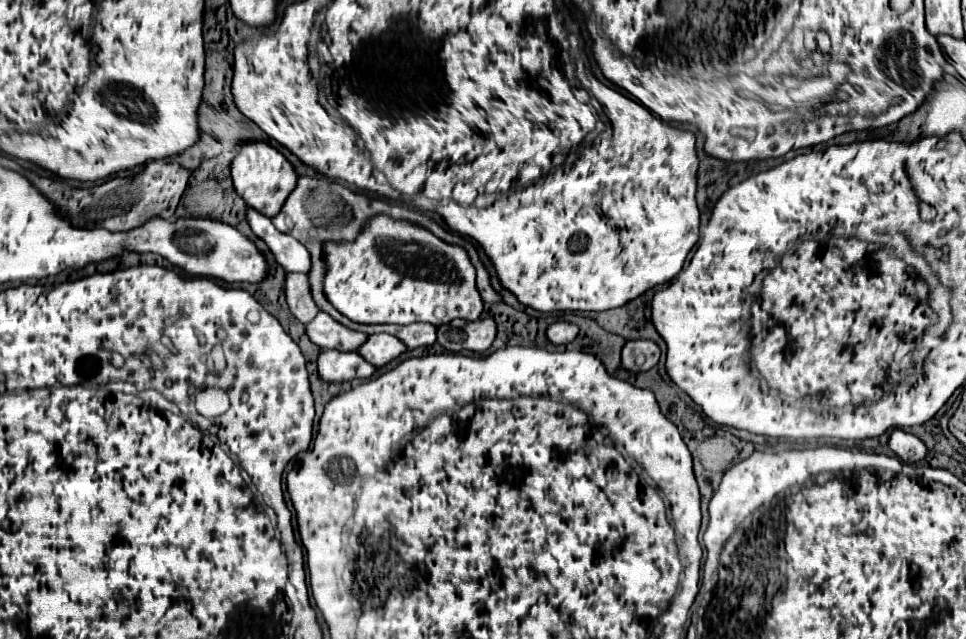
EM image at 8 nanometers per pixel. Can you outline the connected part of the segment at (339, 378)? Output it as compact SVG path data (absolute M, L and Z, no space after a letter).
M322 350L316 360L318 374L324 382L346 382L352 378L366 380L374 374L374 366L364 362L358 352L340 352L340 350Z

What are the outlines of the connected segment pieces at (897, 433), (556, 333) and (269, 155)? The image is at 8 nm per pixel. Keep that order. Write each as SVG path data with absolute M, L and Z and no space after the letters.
M894 430L894 434L890 436L890 448L906 464L920 462L928 454L926 444L920 438L916 438L914 434L908 434L904 430Z
M554 322L546 328L546 336L554 344L568 344L576 338L576 334L578 334L578 326L570 322Z
M246 142L238 152L238 156L230 162L230 174L236 192L244 198L244 202L256 208L260 214L266 214L268 218L280 212L282 204L286 202L288 194L292 192L298 180L294 166L284 158L284 154L280 154L268 142Z

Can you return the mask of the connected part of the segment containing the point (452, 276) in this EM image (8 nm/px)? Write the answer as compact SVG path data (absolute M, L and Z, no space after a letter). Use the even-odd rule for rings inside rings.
M374 214L366 218L360 234L352 242L326 242L322 246L328 270L324 274L324 296L346 318L358 324L412 324L428 322L434 326L446 324L454 318L478 320L484 308L480 292L476 290L476 268L462 246L448 244L436 238L430 230L392 218L388 214ZM436 308L444 308L444 318L436 318Z

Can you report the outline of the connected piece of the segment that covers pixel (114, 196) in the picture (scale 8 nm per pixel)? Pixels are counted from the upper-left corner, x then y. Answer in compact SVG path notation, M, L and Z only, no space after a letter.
M152 160L142 172L134 176L134 188L124 188L124 180L114 178L100 186L92 186L92 198L80 198L80 202L76 202L76 198L68 198L68 210L80 210L80 214L76 214L74 218L74 224L80 228L94 228L98 224L110 232L126 232L142 226L152 216L162 214L162 218L172 218L186 190L188 178L188 168L176 162Z

